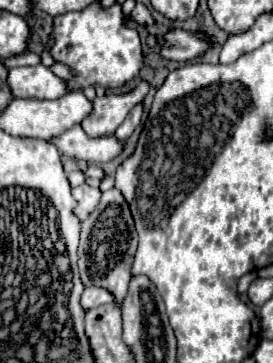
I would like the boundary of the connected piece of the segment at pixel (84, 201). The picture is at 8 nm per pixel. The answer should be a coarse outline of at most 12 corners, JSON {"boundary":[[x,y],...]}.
{"boundary":[[82,184],[72,190],[74,214],[84,222],[98,206],[100,190]]}

